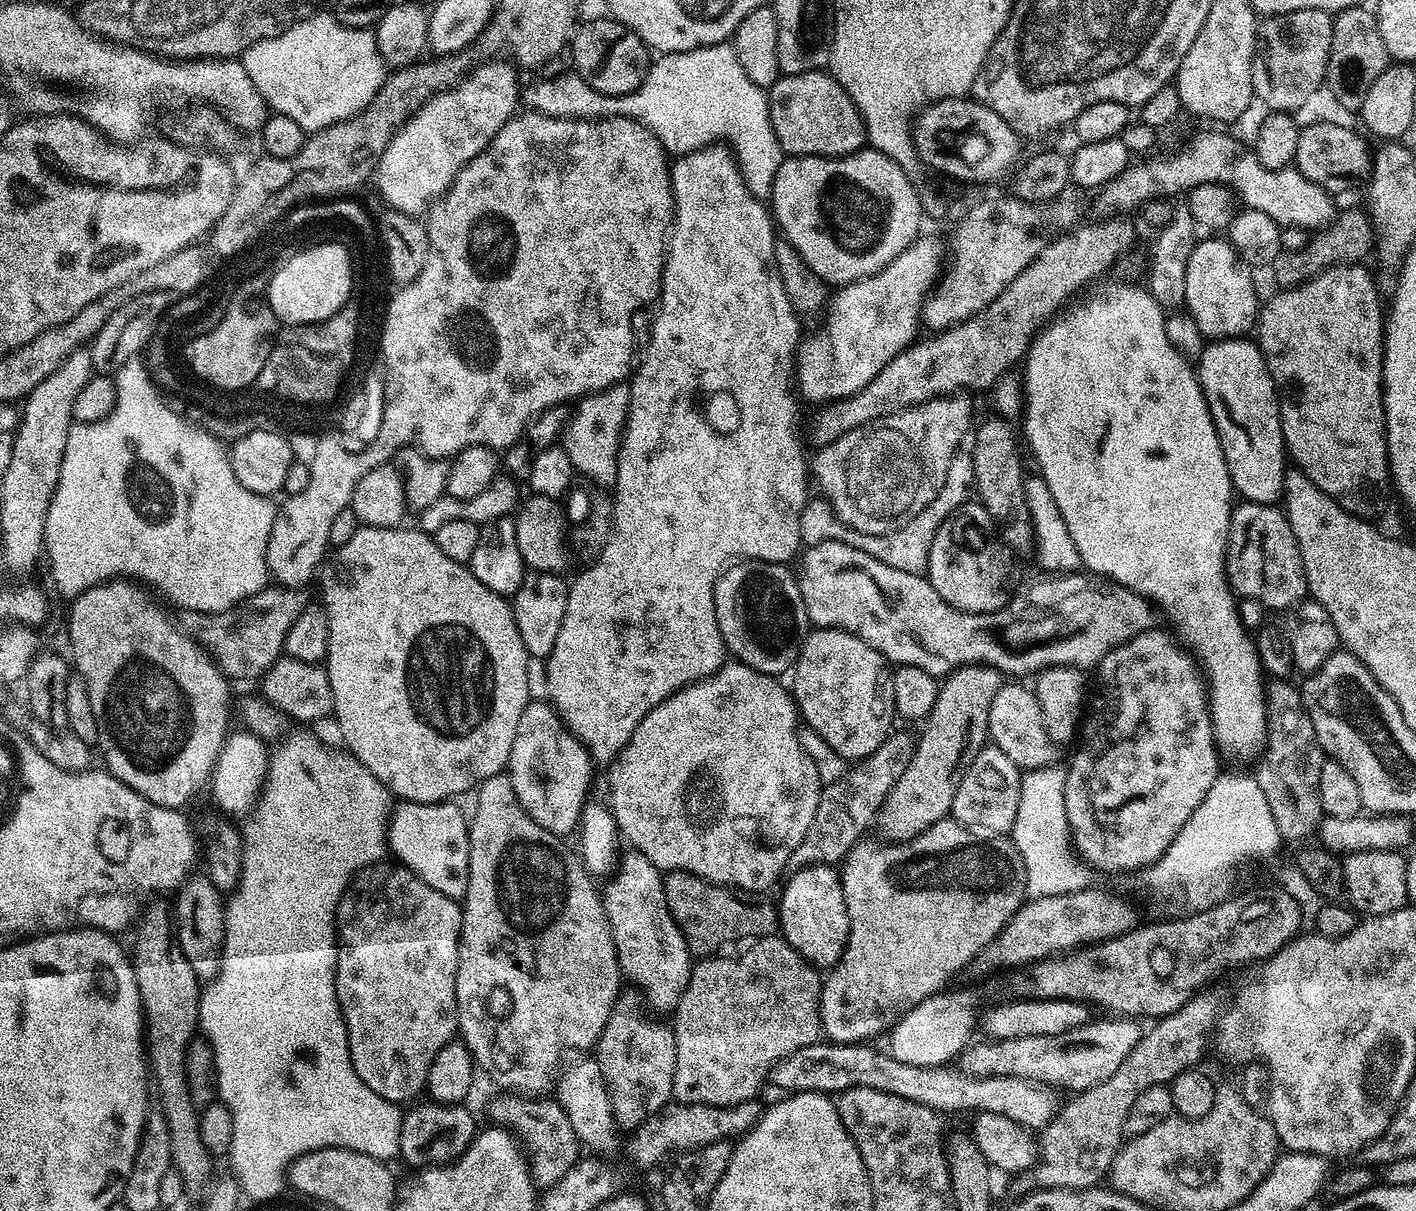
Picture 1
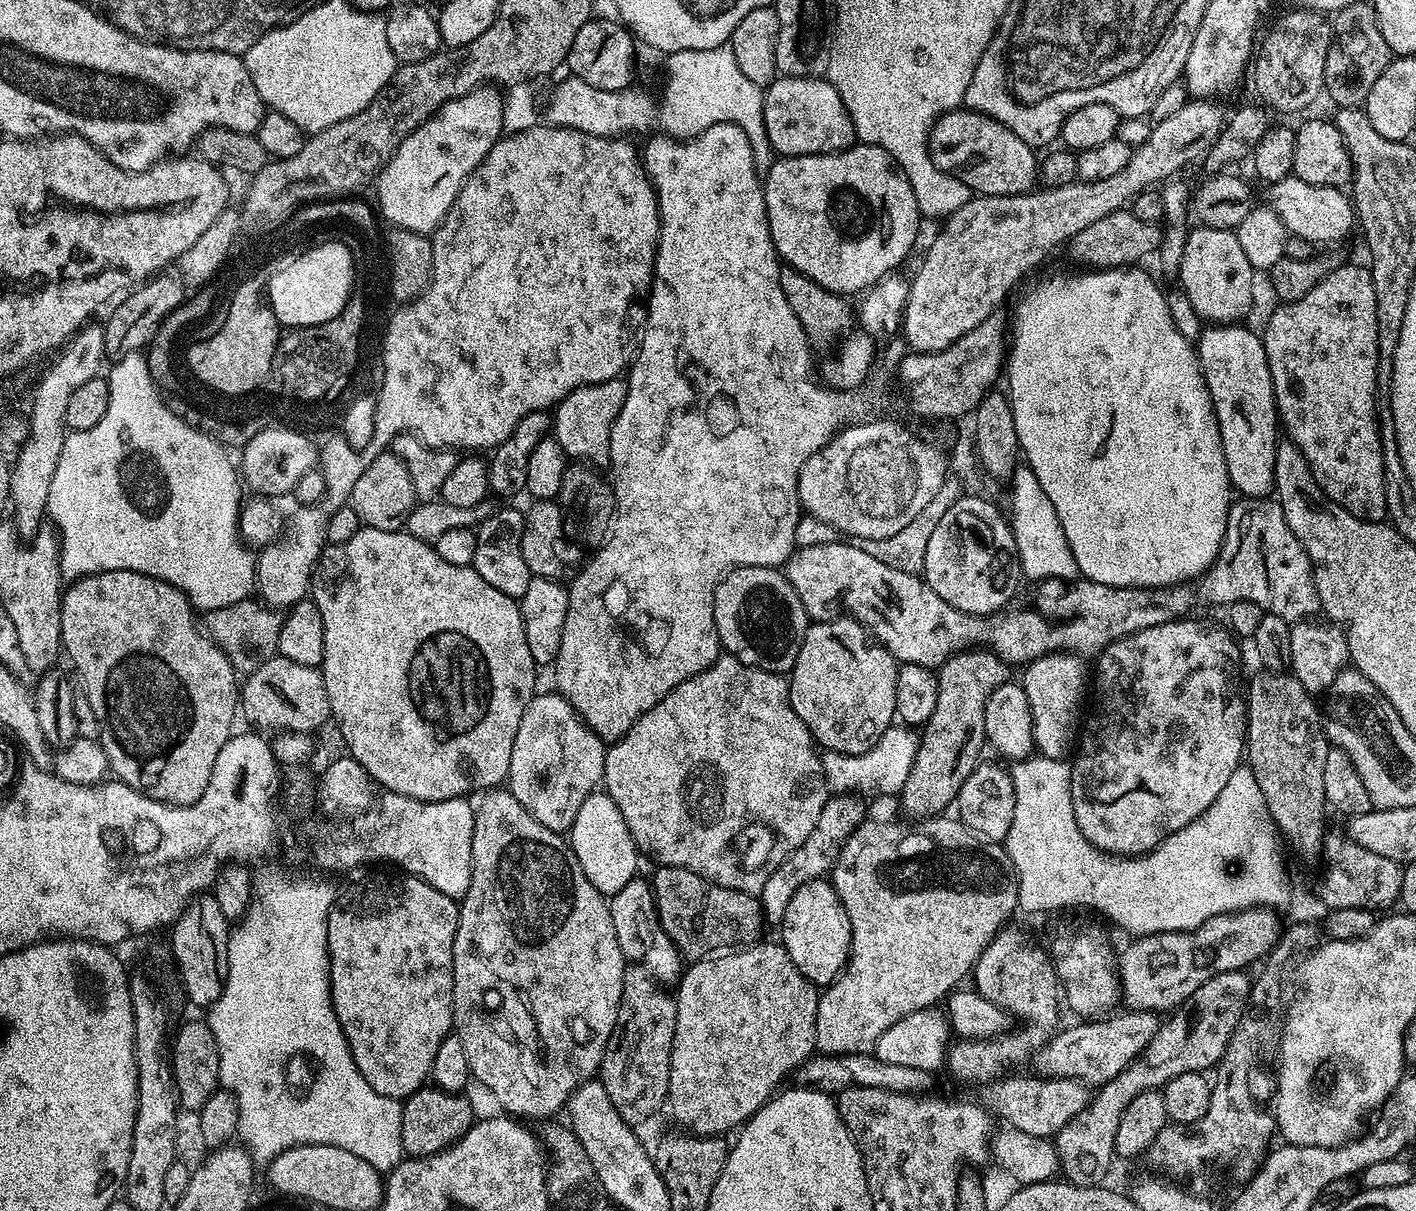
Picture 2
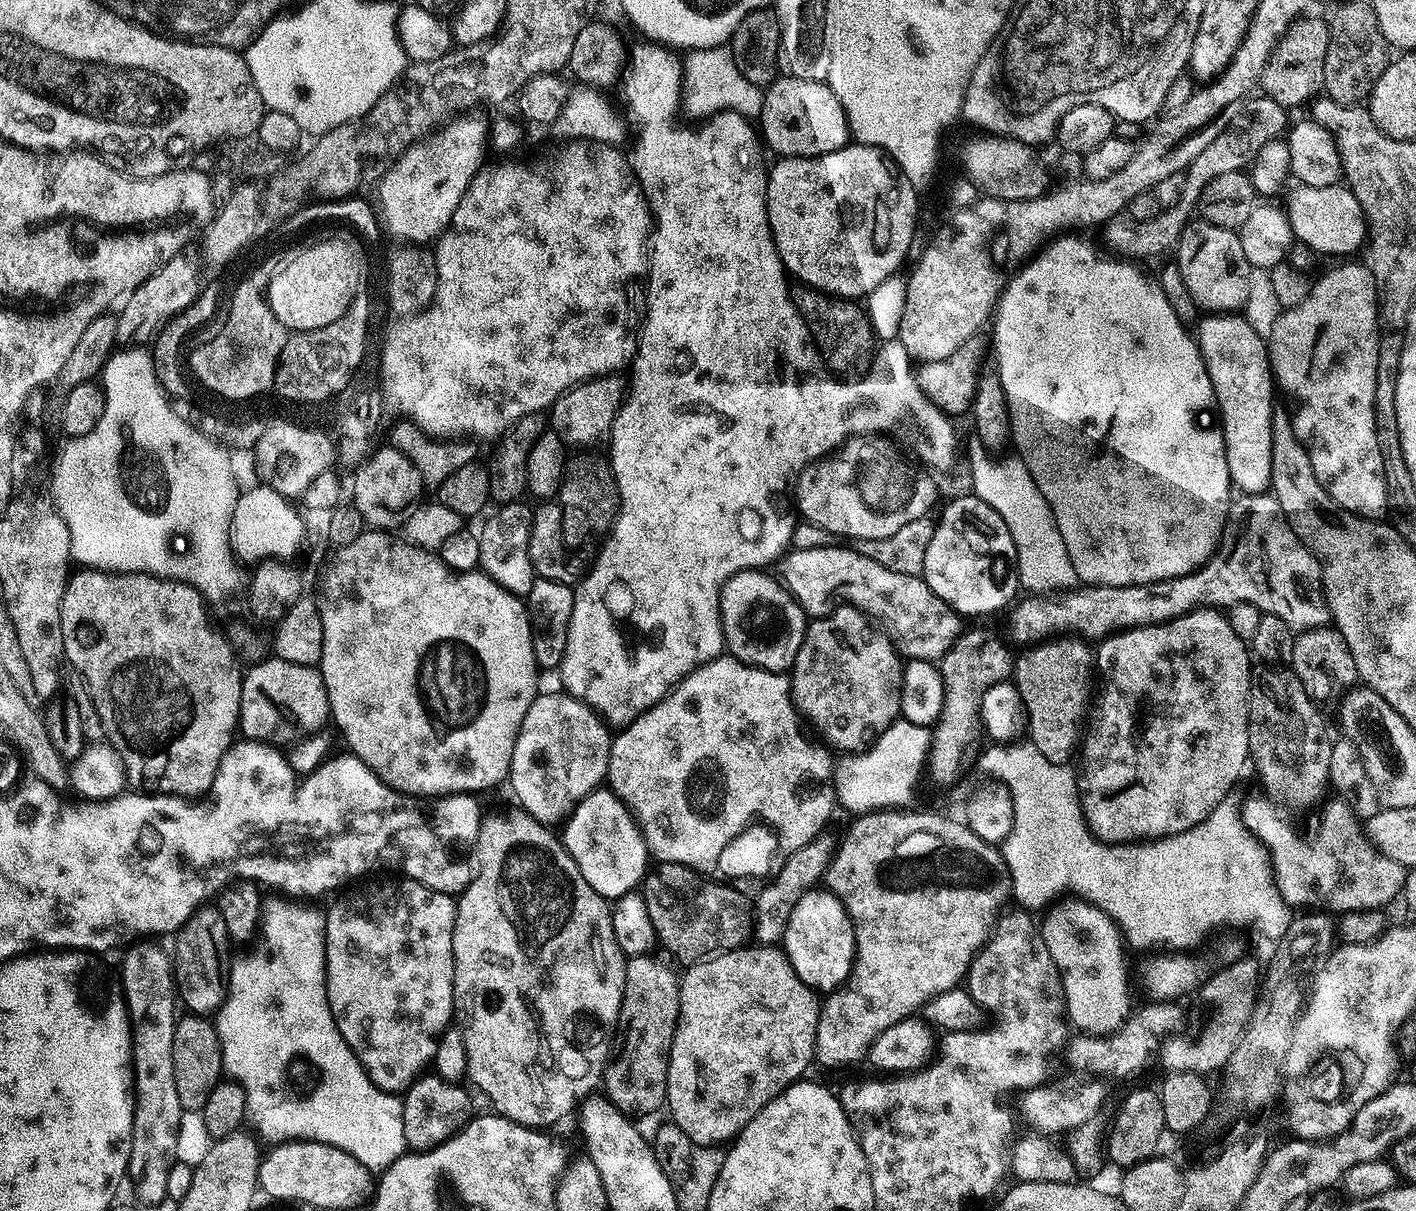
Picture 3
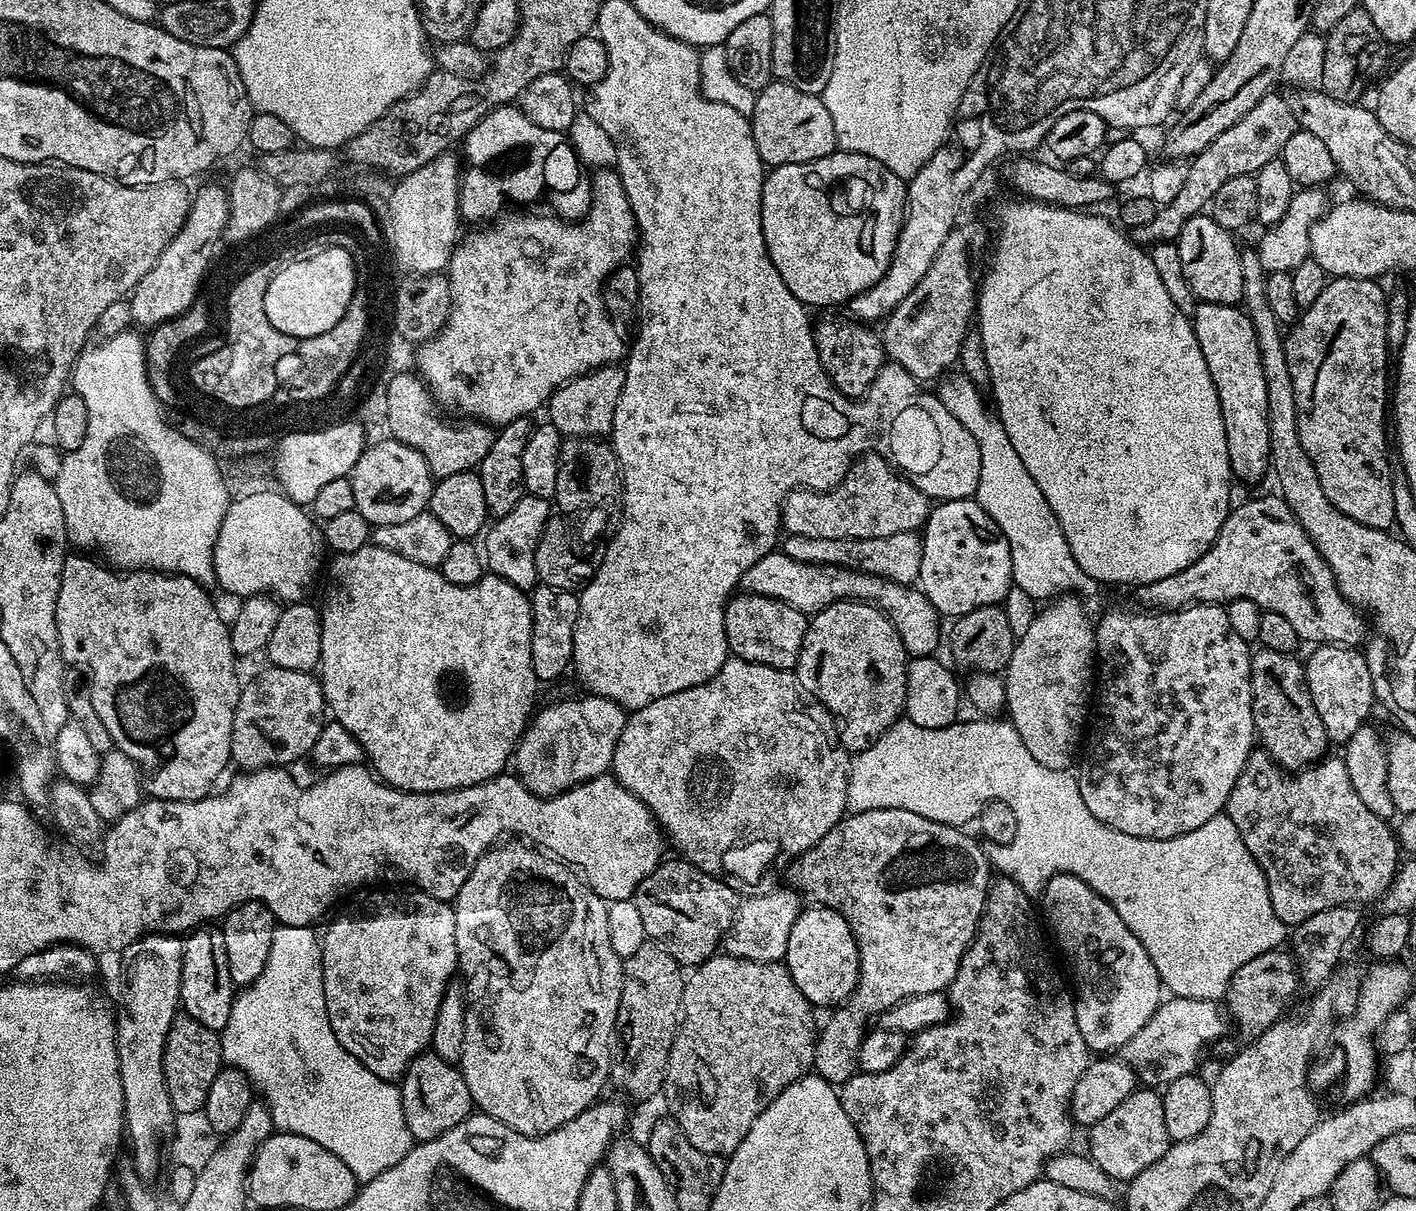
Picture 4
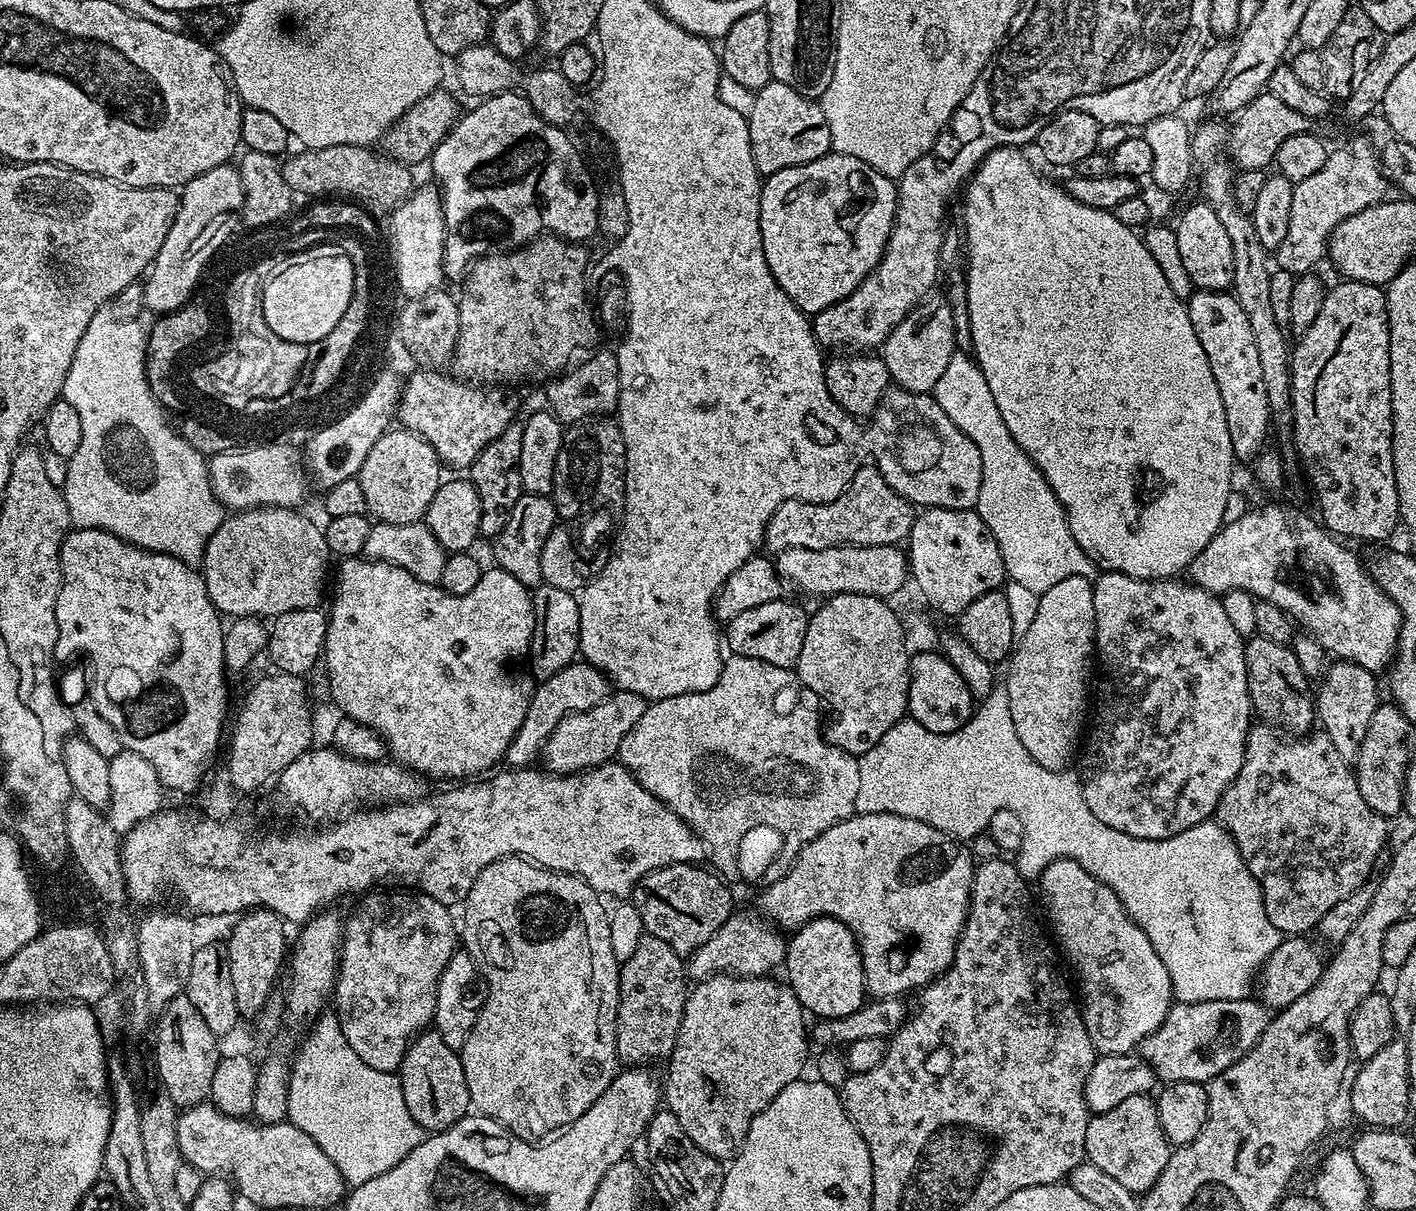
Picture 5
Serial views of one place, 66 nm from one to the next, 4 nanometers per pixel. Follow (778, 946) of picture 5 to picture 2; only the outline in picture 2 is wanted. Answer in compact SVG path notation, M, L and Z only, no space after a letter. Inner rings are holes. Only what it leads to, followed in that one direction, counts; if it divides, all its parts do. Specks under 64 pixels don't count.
M832 794L829 795L826 806L822 806L822 814L818 814L818 823L814 830L810 830L810 838L802 842L800 848L794 849L787 858L780 863L770 874L766 886L758 894L760 907L764 909L764 915L769 921L779 922L786 914L786 906L790 906L790 898L794 898L794 890L806 886L806 882L827 877L836 866L836 859L840 857L842 846L858 830L858 826L864 823L866 813L864 804L856 794Z

